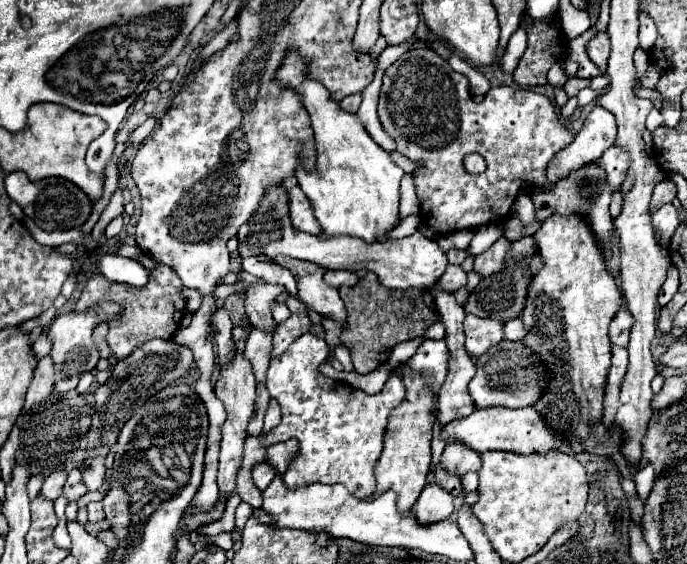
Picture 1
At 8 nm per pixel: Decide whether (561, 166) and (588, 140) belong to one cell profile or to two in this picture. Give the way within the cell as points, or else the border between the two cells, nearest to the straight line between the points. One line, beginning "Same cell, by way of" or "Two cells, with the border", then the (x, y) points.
Same cell, by way of (574, 153)

